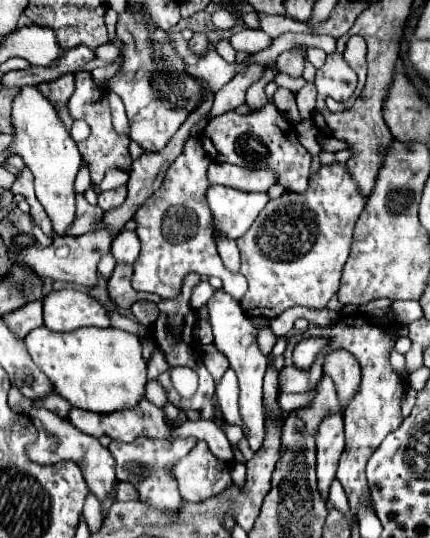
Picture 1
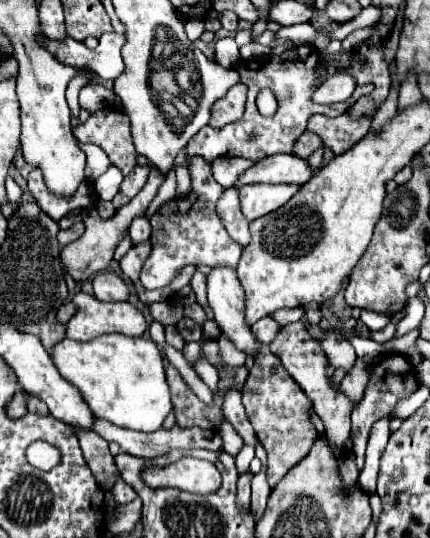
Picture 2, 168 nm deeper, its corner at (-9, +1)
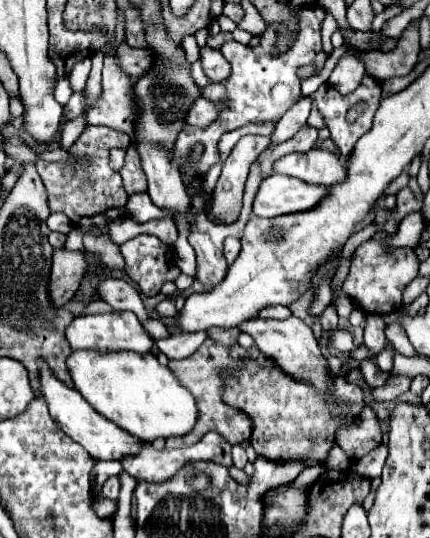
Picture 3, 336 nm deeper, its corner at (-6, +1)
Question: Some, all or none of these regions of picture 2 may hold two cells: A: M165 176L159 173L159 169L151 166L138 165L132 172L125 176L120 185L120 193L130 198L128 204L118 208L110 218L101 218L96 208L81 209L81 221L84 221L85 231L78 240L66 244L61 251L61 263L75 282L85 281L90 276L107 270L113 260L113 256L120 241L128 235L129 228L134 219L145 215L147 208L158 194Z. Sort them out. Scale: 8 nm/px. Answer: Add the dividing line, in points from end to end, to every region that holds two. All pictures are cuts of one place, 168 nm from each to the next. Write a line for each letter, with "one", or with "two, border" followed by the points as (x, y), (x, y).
A: two, border (151, 167), (145, 184), (130, 199)

